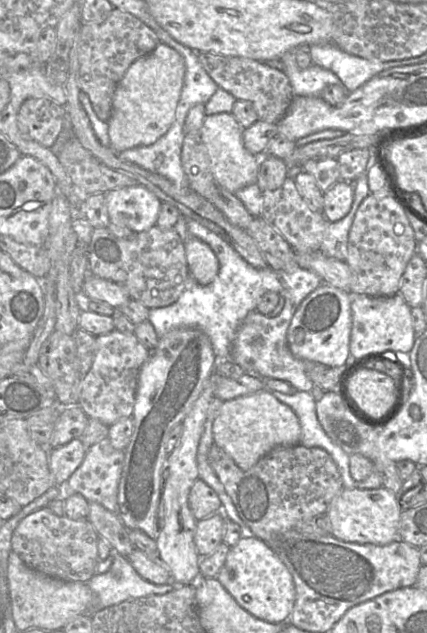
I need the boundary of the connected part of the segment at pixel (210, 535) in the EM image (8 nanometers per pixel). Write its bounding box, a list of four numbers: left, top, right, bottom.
[194,512,226,557]

